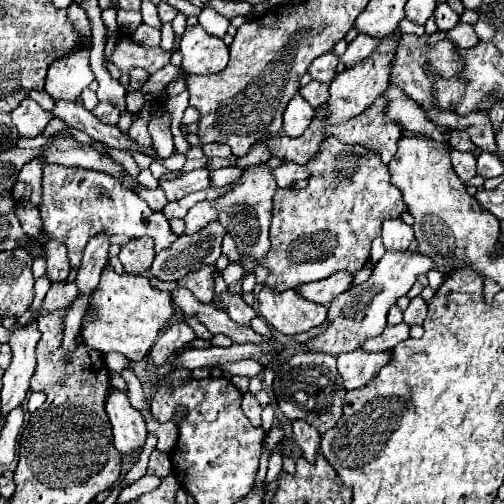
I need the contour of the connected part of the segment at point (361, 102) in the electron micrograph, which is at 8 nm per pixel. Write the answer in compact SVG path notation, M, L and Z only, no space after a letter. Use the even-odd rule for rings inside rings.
M397 29L395 33L391 33L387 39L383 39L383 45L379 45L379 49L375 49L375 53L371 53L371 57L367 57L367 61L359 61L355 67L345 69L343 73L339 73L333 83L331 83L331 97L329 97L329 117L327 121L331 125L347 121L359 113L363 113L381 93L385 93L387 85L389 85L389 73L391 73L391 61L395 59L395 49L399 45L401 31Z

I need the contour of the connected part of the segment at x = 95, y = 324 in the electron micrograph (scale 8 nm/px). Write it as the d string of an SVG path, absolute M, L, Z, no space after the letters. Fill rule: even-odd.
M107 265L103 269L99 287L91 295L91 313L83 319L81 337L87 345L99 349L101 353L117 351L131 361L141 361L153 347L155 337L167 327L173 315L175 305L171 293L155 289L143 275L117 275Z

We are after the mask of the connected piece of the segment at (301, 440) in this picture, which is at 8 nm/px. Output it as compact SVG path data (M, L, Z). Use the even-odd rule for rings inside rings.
M297 419L297 421L293 421L293 435L295 435L297 445L303 451L303 457L307 461L315 461L315 457L319 453L319 441L321 441L319 431L311 429L311 425L307 425L305 421Z

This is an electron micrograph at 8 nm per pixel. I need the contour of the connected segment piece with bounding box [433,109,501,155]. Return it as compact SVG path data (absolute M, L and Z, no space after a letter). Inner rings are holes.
M433 109L433 117L437 119L437 125L443 125L447 129L461 129L468 133L471 141L489 151L489 153L495 153L495 155L501 155L497 151L497 143L495 143L495 133L491 129L491 119L485 111L475 111L475 113L469 113L467 117L459 117L457 113L451 113L451 111L435 111Z

